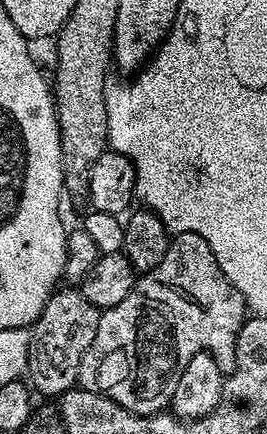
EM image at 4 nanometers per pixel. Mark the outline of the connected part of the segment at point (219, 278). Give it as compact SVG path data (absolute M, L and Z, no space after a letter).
M177 233L153 269L137 276L130 295L101 312L94 343L82 355L79 388L114 395L135 417L163 413L171 406L174 387L194 355L209 353L225 375L235 370L236 336L245 320L242 295L218 267L206 239Z

